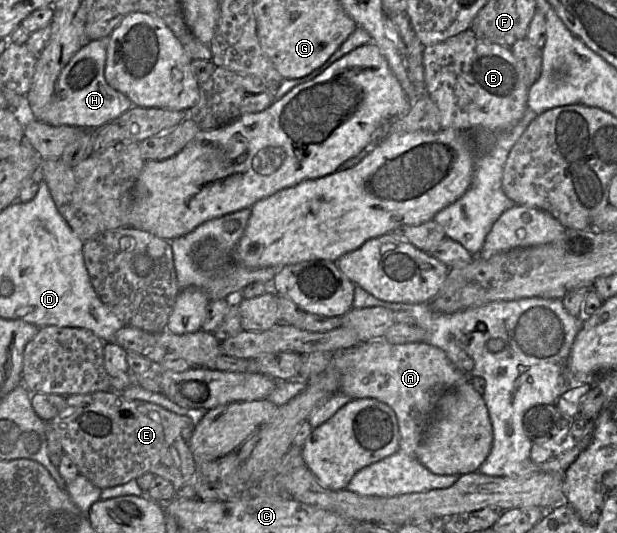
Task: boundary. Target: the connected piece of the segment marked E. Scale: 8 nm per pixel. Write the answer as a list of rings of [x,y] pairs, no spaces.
[[[95,392],[66,397],[65,408],[47,423],[57,433],[63,452],[73,460],[80,475],[101,490],[151,473],[170,481],[175,497],[196,498],[195,460],[181,435],[182,429],[191,424],[187,416],[148,402],[126,400],[118,393]]]

